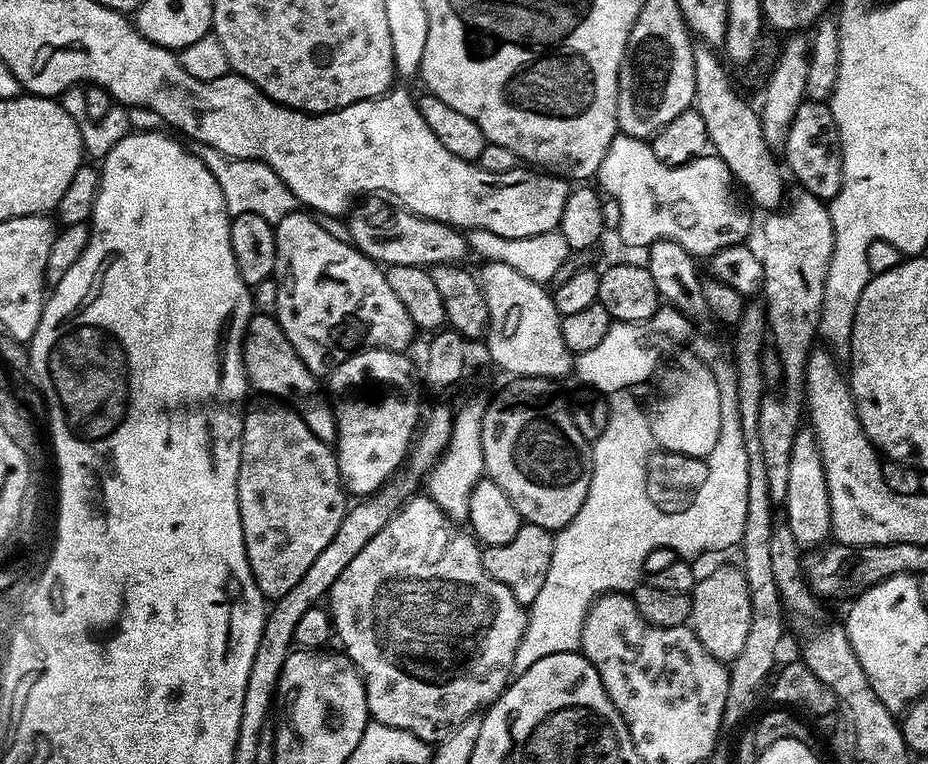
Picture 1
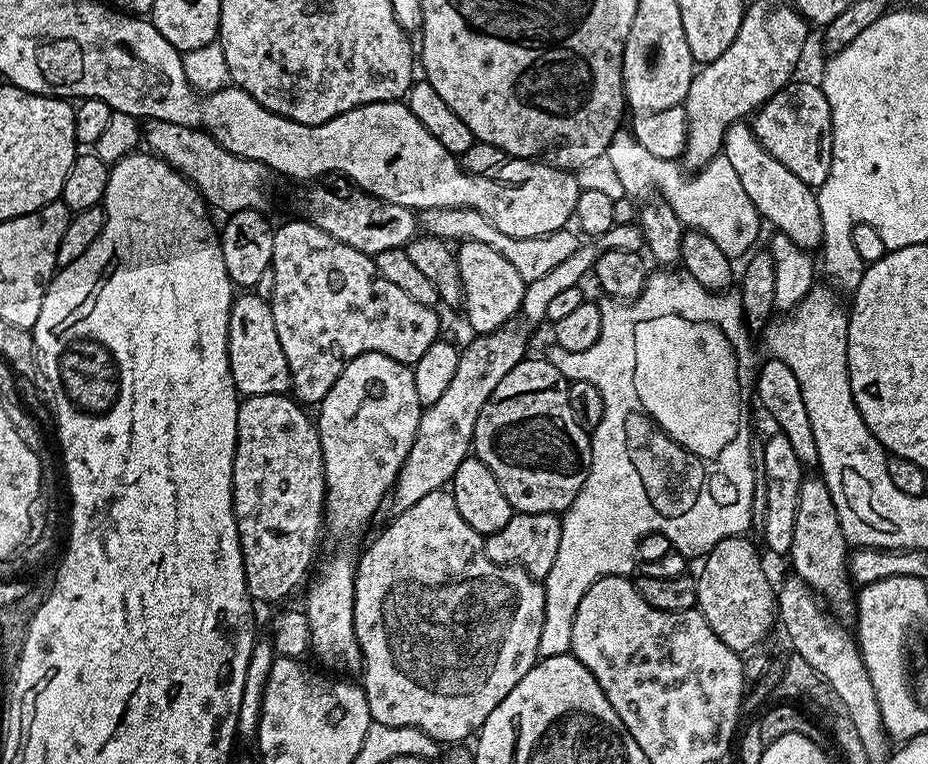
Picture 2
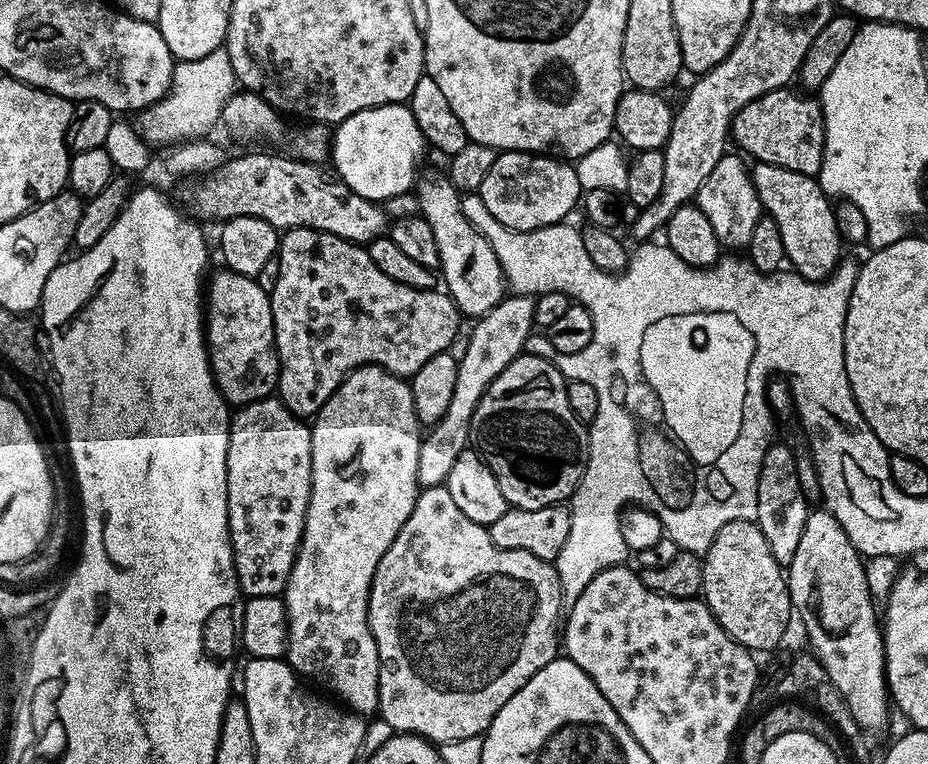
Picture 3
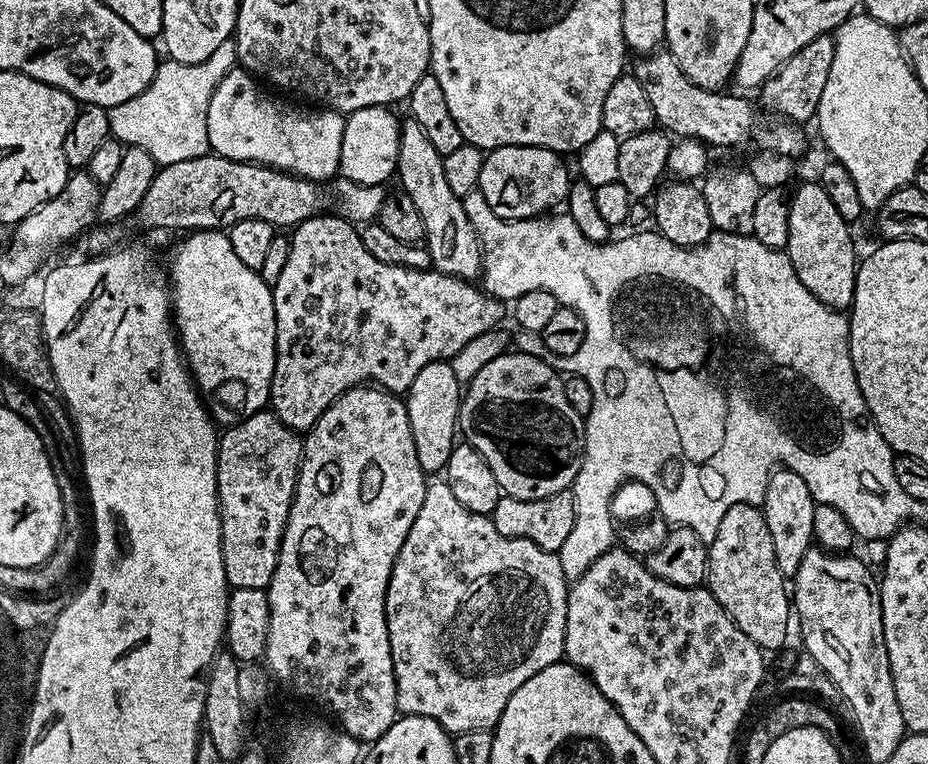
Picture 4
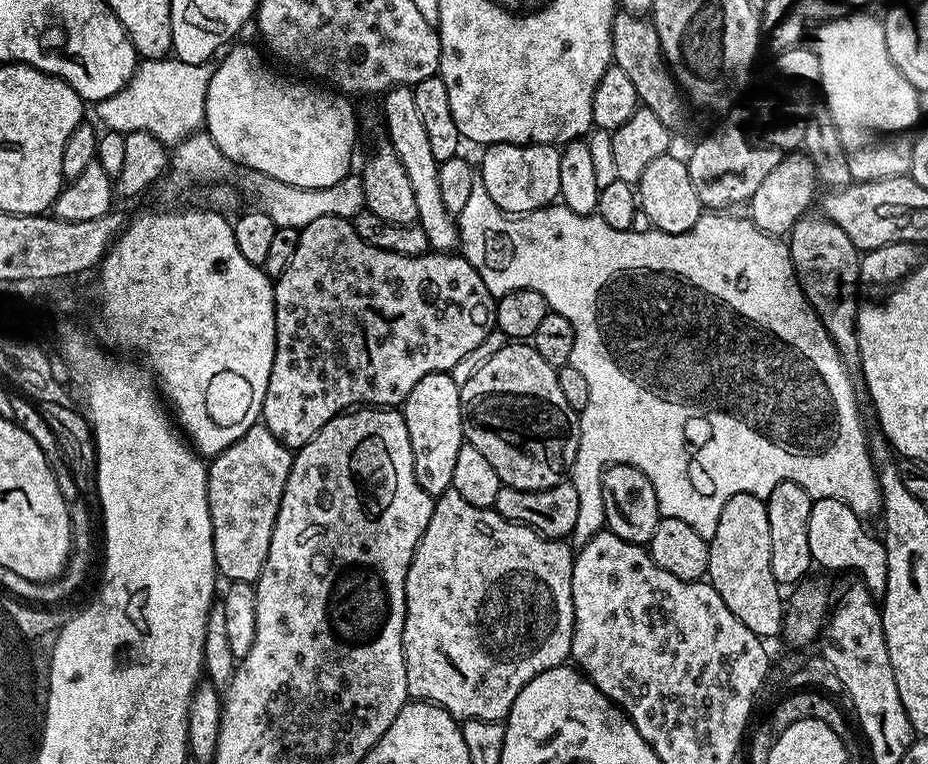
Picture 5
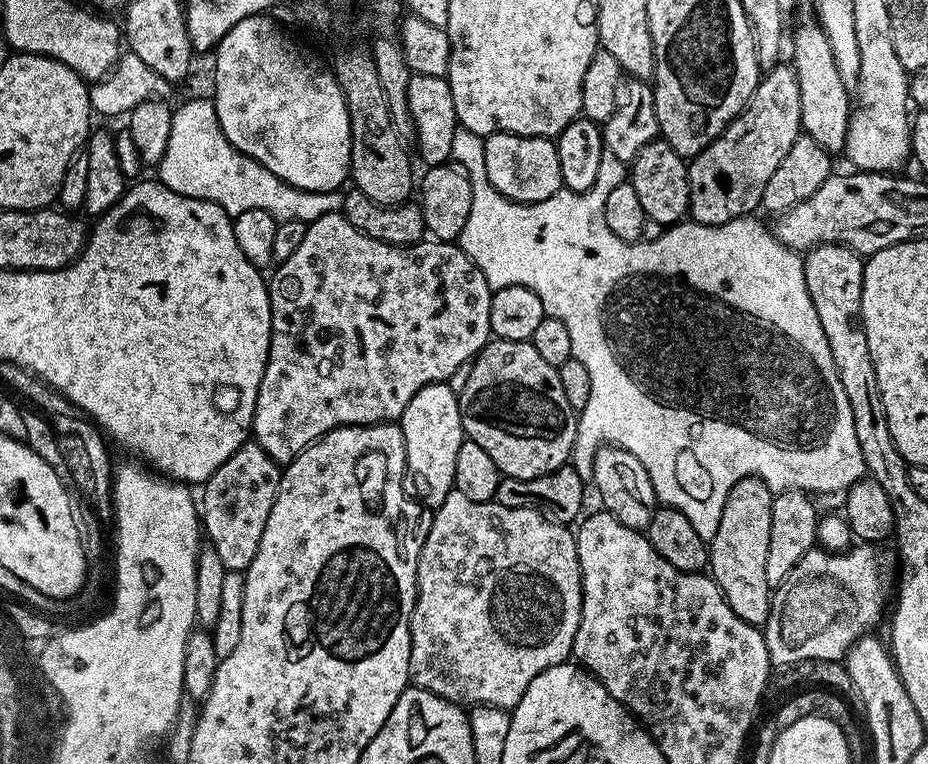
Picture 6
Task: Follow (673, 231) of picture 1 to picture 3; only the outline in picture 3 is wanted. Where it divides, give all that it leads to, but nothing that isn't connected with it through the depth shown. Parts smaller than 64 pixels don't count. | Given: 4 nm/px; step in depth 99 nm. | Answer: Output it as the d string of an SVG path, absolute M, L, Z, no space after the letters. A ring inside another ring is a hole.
M725 154L722 157L718 162L718 166L714 166L714 170L710 170L710 178L706 178L706 182L700 187L700 192L695 199L695 203L702 210L702 214L706 214L706 218L710 218L710 226L714 226L714 234L718 234L721 245L728 250L736 250L732 248L747 249L750 237L754 235L754 226L758 226L762 215L760 199L752 181L749 165L747 163L744 165L739 160L741 157L739 155L736 156Z

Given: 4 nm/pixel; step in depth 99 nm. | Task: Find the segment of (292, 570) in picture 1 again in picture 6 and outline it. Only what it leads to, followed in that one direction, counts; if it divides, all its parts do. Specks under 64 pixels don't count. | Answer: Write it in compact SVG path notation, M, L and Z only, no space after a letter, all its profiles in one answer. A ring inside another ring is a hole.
M246 442L204 481L202 532L229 571L247 571L254 554L258 554L258 542L262 542L262 530L266 530L266 518L270 518L270 506L274 506L278 494L281 471L281 465L262 446Z

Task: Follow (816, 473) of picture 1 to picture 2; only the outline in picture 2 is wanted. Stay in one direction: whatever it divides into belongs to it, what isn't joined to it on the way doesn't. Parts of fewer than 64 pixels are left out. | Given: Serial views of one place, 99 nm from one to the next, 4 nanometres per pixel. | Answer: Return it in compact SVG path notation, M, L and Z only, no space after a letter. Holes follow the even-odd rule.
M805 478L800 483L798 510L794 517L794 542L790 553L791 571L822 597L827 611L841 622L857 615L857 593L848 578L850 545L838 518L834 498L822 478Z

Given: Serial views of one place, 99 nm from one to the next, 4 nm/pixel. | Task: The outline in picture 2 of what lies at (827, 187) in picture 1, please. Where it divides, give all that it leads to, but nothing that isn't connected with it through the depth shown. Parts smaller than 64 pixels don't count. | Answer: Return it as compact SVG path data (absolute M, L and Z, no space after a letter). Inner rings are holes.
M798 80L789 82L785 88L774 93L763 106L756 109L750 123L753 136L771 156L778 158L778 162L782 162L782 166L786 166L786 170L790 170L790 174L794 174L794 178L802 178L802 182L809 184L813 190L818 190L830 174L832 111L830 102L826 102L826 94L819 83L811 84L808 80Z

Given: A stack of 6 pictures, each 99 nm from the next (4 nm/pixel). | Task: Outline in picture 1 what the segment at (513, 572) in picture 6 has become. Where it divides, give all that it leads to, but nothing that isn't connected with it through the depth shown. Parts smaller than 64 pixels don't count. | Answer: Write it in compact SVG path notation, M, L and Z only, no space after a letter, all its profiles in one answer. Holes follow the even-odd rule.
M416 494L400 505L390 520L382 526L382 530L370 538L370 542L359 550L354 562L350 562L334 582L332 591L326 597L327 603L332 603L330 615L334 636L337 641L340 639L339 647L343 655L352 661L352 665L364 677L368 714L375 723L384 724L389 730L396 731L397 728L400 732L409 732L420 740L439 742L445 739L446 734L459 728L462 721L473 719L481 710L487 709L508 687L513 675L514 654L528 625L528 613L525 605L520 604L514 594L510 594L505 584L486 574L480 557L481 551L481 545L463 527L457 526L427 494Z

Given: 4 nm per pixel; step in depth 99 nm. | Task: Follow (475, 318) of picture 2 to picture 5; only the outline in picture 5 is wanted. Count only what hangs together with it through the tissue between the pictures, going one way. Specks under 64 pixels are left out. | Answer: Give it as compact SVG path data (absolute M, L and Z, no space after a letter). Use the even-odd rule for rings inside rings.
M414 87L390 88L383 93L382 100L382 128L383 131L388 131L387 143L398 154L406 170L406 178L410 178L410 186L414 189L414 202L418 205L418 226L426 234L428 247L434 252L455 253L460 246L460 226L457 217L448 212L442 202L442 193L438 187L440 165L430 151L430 138L426 134L422 117L418 114L418 105L414 103Z

